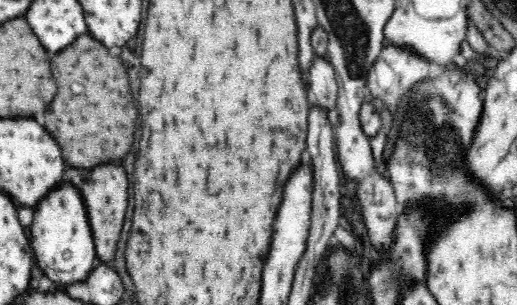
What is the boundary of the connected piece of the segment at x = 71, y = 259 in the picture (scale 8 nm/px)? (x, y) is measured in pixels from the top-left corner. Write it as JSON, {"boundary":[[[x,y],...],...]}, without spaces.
{"boundary":[[[59,184],[59,188],[48,192],[34,208],[34,217],[28,232],[39,268],[53,282],[71,286],[85,280],[97,265],[95,243],[87,217],[85,202],[79,189],[71,184]]]}

